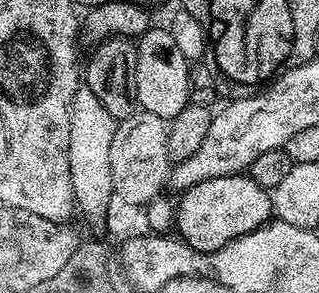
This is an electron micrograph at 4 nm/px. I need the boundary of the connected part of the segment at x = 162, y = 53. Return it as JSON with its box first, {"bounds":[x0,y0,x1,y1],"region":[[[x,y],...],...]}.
{"bounds":[135,26,190,122],"region":[[[153,26],[135,45],[137,54],[137,102],[143,111],[158,114],[171,122],[190,104],[190,62],[174,43],[174,34],[167,27]]]}

